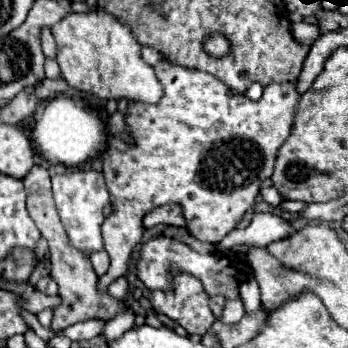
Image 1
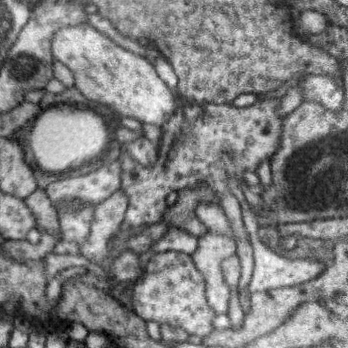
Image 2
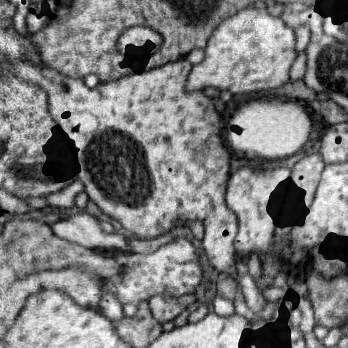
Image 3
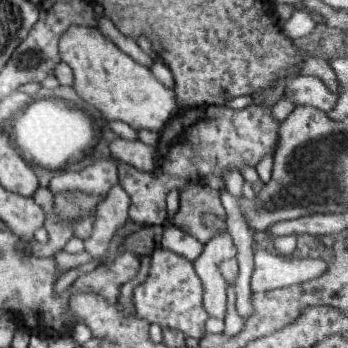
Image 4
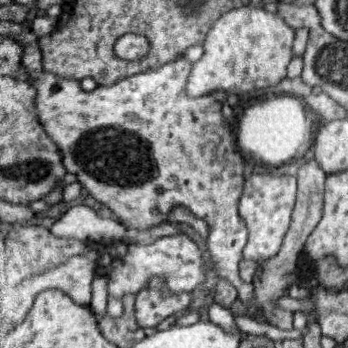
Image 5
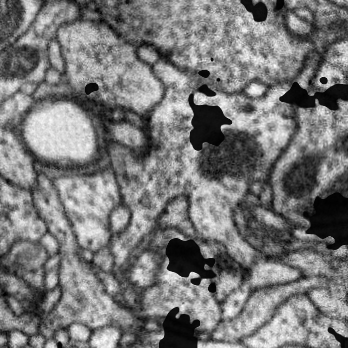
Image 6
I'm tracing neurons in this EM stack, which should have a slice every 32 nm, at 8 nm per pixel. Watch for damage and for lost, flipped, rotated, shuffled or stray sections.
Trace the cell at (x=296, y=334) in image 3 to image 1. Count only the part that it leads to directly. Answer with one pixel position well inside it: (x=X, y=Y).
(x=62, y=345)

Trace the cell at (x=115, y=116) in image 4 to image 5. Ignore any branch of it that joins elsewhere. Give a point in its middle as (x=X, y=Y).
(x=247, y=48)

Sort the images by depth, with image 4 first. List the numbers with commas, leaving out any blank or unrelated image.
4, 2, 6, 1, 5, 3

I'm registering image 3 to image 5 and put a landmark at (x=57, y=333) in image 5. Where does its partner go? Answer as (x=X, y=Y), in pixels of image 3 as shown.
(x=52, y=336)

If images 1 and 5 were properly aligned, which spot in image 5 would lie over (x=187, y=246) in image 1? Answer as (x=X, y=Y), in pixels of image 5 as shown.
(x=162, y=242)

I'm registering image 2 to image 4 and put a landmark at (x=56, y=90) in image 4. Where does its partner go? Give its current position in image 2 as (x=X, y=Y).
(x=63, y=95)

